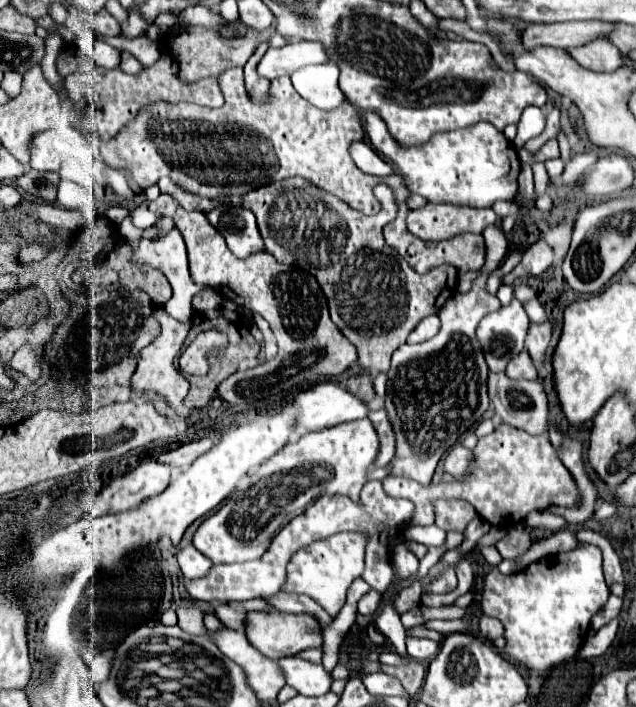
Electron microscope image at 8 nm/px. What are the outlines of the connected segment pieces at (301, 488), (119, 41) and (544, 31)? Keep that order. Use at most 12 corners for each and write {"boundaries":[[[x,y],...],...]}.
{"boundaries":[[[367,417],[307,433],[199,525],[213,565],[259,559],[321,495],[359,503]],[[105,37],[101,40],[129,51],[143,65],[153,65],[163,49],[149,37]],[[605,21],[533,23],[523,49],[569,49],[609,33]]]}

